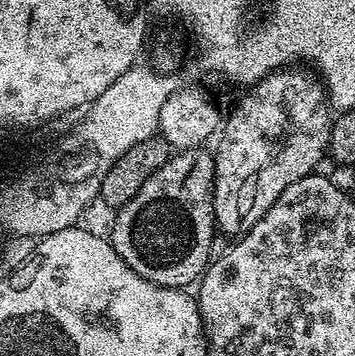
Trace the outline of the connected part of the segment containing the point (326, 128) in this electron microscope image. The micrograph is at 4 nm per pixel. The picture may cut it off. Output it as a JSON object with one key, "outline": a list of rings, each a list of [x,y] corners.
{"outline":[[[285,70],[260,81],[224,121],[225,137],[221,149],[215,152],[213,165],[213,219],[220,231],[222,228],[233,238],[244,237],[284,197],[288,188],[310,175],[321,159],[326,159],[331,131],[331,108],[326,93],[293,71],[297,70]]]}

